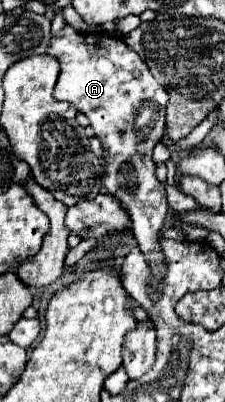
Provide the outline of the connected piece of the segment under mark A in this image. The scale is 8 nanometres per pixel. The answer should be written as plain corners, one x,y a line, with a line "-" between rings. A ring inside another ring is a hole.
65,25
57,37
51,37
47,55
57,57
61,65
55,99
69,101
77,107
77,111
85,113
103,145
103,187
109,195
119,199
131,215
133,235
151,265
151,299
157,301
161,293
159,281
163,279
163,273
167,273
159,241
169,205
165,187
155,177
151,153
165,133
165,107
169,95
155,81
141,57
119,37
109,37
105,33
77,33
71,25

